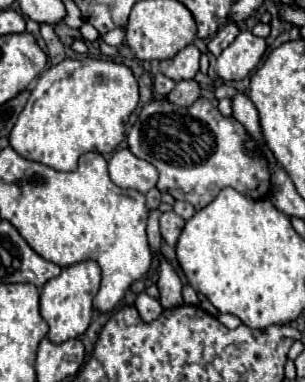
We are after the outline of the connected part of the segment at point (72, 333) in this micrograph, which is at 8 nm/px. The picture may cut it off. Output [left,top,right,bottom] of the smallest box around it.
[41,261,101,343]

